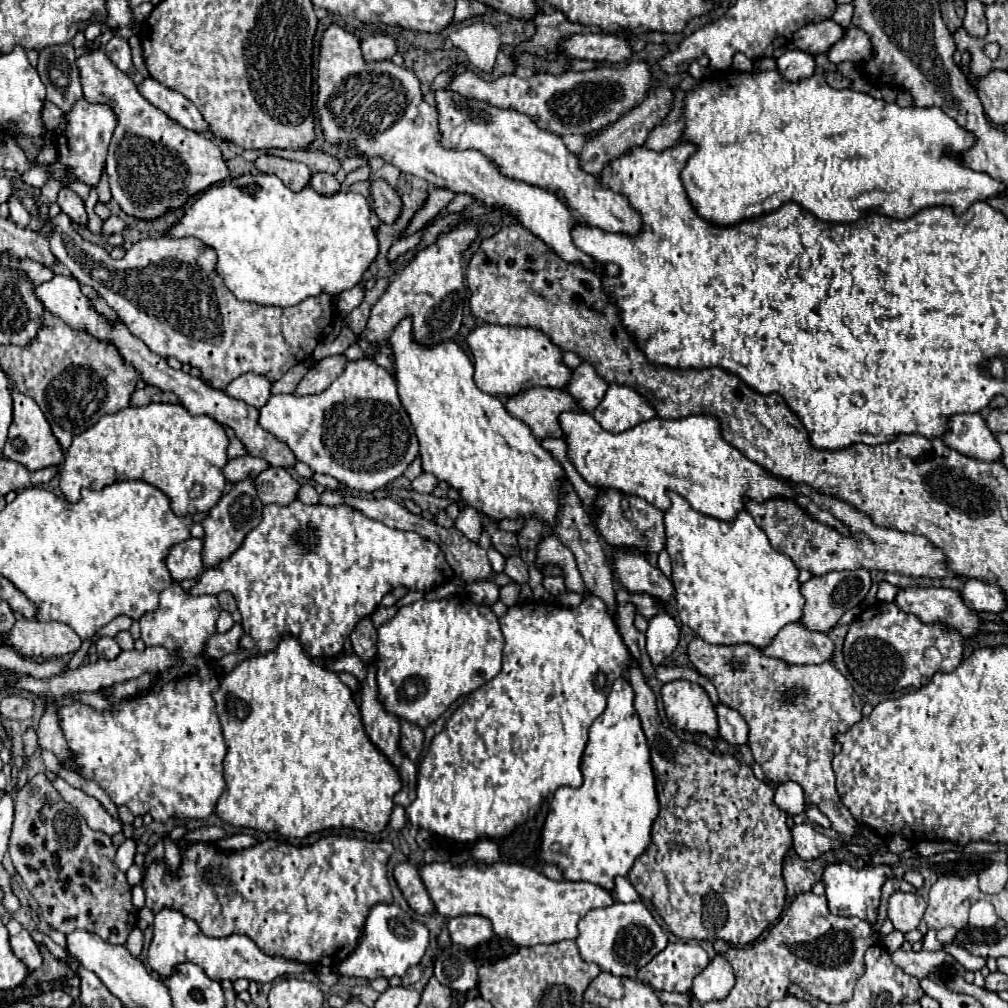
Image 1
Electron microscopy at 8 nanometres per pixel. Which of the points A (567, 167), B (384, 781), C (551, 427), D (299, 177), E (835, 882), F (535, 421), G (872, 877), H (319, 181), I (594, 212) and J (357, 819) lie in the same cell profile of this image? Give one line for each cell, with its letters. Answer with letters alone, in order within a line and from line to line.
A I
B J
C F
D
E G
H

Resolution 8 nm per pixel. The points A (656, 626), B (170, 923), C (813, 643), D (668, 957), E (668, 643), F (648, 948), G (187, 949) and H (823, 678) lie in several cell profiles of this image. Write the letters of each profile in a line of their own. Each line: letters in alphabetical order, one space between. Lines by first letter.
A E
B G
C
D
F
H

